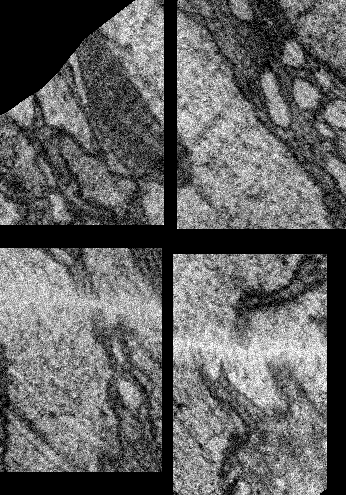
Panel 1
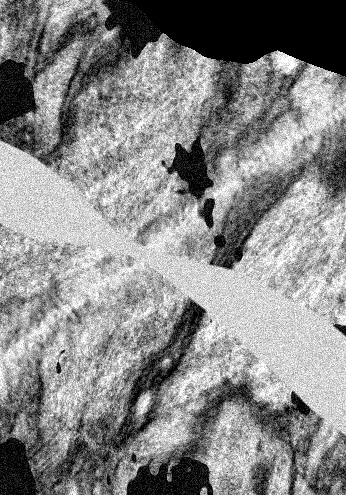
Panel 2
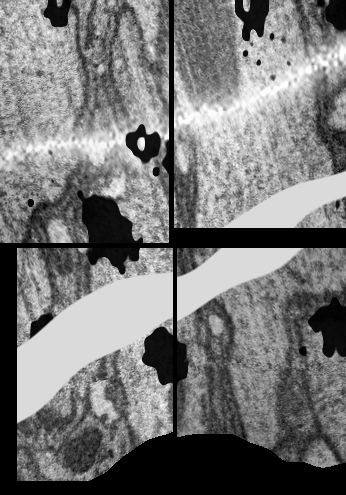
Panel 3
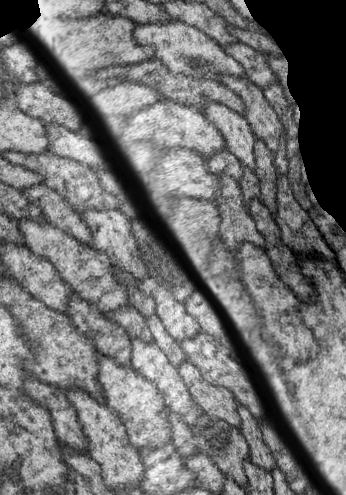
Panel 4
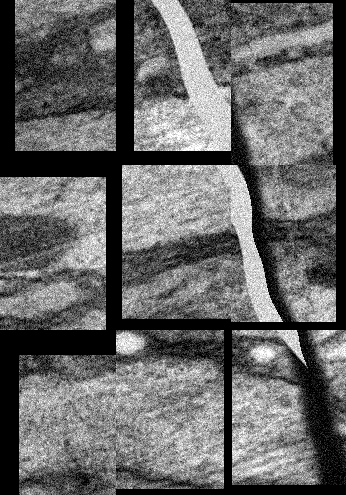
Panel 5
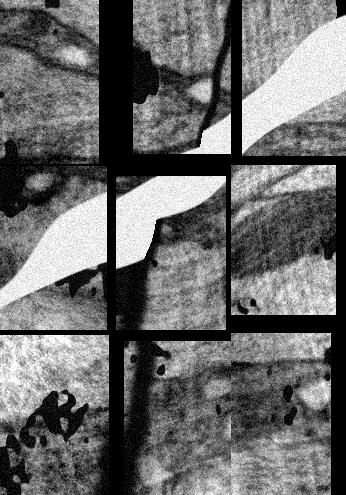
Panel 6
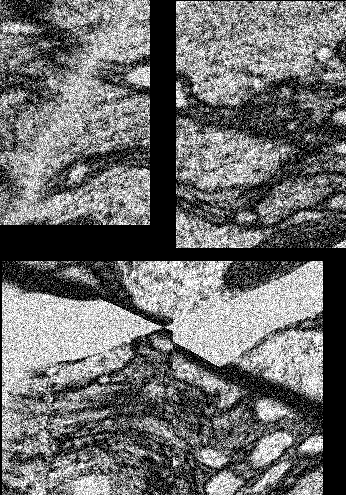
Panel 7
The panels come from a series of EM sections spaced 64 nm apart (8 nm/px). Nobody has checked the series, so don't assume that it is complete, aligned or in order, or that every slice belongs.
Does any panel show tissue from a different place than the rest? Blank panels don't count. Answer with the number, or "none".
4

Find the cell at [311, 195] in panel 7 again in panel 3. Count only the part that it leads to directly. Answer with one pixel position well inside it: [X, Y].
[138, 89]

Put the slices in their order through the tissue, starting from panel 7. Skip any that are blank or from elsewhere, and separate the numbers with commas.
7, 1, 2, 5, 6, 3

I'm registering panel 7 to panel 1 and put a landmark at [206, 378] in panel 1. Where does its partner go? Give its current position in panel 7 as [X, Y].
[75, 166]

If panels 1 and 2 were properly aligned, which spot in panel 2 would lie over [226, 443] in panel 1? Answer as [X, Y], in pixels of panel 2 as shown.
[105, 410]

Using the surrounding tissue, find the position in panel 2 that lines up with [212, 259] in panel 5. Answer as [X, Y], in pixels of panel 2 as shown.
[178, 318]

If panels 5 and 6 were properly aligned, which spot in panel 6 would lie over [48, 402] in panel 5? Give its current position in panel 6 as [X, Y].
[279, 54]

